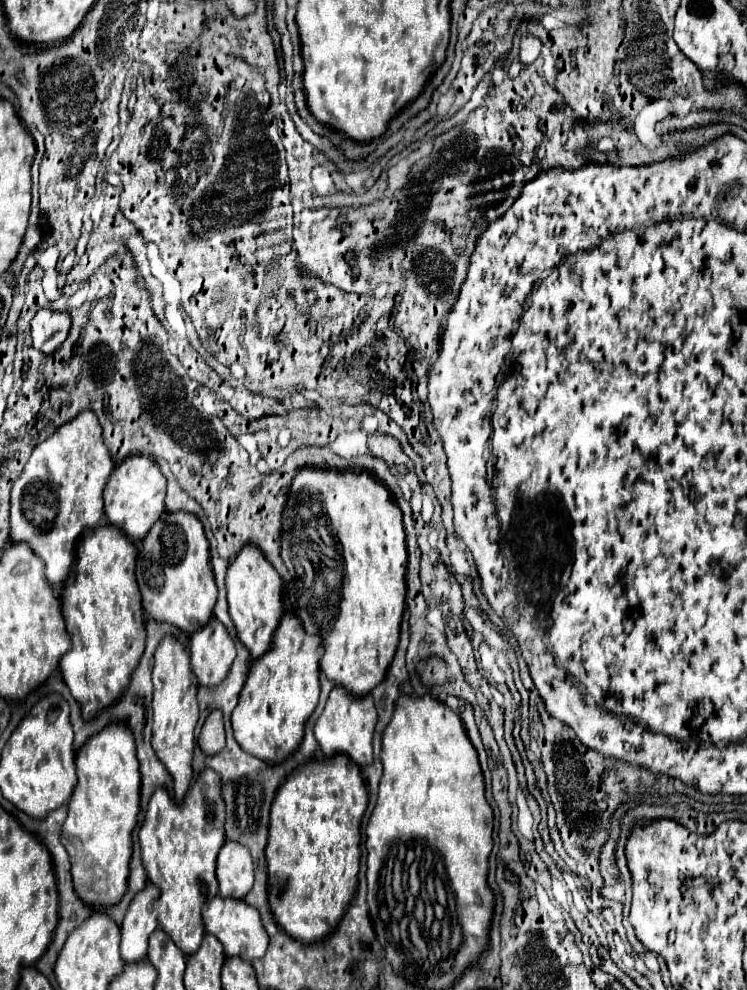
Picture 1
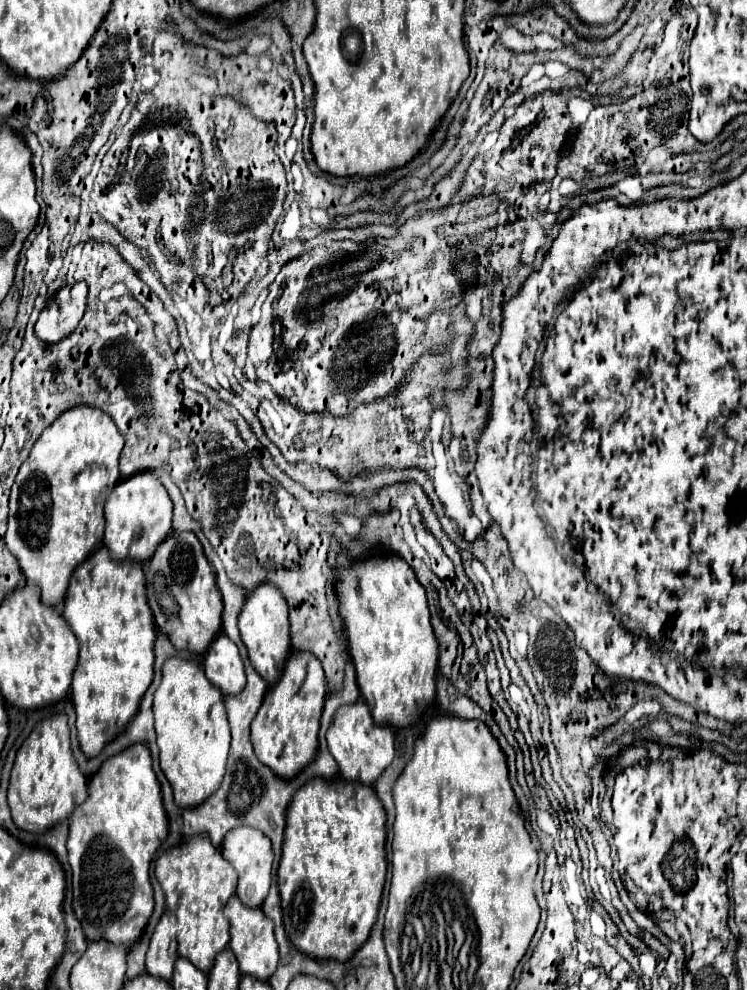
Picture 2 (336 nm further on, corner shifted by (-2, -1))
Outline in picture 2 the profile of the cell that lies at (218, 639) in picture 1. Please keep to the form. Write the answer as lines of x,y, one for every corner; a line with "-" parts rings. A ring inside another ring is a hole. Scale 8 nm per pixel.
219,633
211,643
203,667
205,677
225,695
239,693
245,687
245,671
239,649
225,633

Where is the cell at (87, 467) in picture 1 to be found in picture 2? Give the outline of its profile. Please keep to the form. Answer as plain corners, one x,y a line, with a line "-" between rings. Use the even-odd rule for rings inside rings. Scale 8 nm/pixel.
79,405
65,411
51,427
47,427
41,439
33,445
29,457
21,465
17,479
9,495
9,527
5,543
9,551
17,557
21,571
29,583
35,583
41,589
43,603
55,607
63,601
69,579
79,563
87,559
93,547
103,539
105,515
103,515
103,495
113,489
119,481
119,455
123,449
123,435
119,433
113,419
93,407
-
31,479
39,479
35,487
39,491
31,493

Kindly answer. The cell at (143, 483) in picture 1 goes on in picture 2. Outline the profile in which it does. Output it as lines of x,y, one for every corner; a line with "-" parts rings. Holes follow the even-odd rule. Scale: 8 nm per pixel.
149,471
135,473
115,485
115,491
105,503
105,539
103,543
115,555
115,559
147,561
155,553
155,547
171,531
171,499
167,489

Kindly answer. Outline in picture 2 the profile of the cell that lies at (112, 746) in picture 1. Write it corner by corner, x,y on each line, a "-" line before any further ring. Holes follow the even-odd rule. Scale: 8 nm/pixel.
131,745
127,749
123,749
121,753
109,757
101,767
99,771
95,771
91,777
89,777
89,797
83,805
75,807
71,817
69,817
69,839
67,839
67,851
69,851
69,865
73,869
73,911
87,935
87,941
97,941
97,939
107,939
111,943
123,943
123,945
131,945
135,943
135,939
139,939
143,927
147,925
151,913
153,913
153,889
151,889
151,883
149,883
149,865
151,865
151,859
159,847
159,843
167,837
167,815
165,815
165,809
163,809
163,803
161,803
161,789
159,789
159,783
157,783
157,777
151,769
151,753
147,749
147,745

